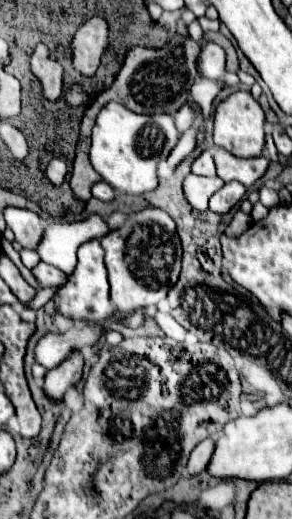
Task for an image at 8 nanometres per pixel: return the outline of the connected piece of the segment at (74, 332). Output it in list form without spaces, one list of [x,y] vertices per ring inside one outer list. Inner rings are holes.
[[[78,322],[66,332],[46,334],[36,346],[36,362],[52,370],[54,366],[58,366],[58,362],[62,362],[62,358],[66,358],[66,354],[82,348],[92,348],[104,332],[104,326],[90,326]]]

